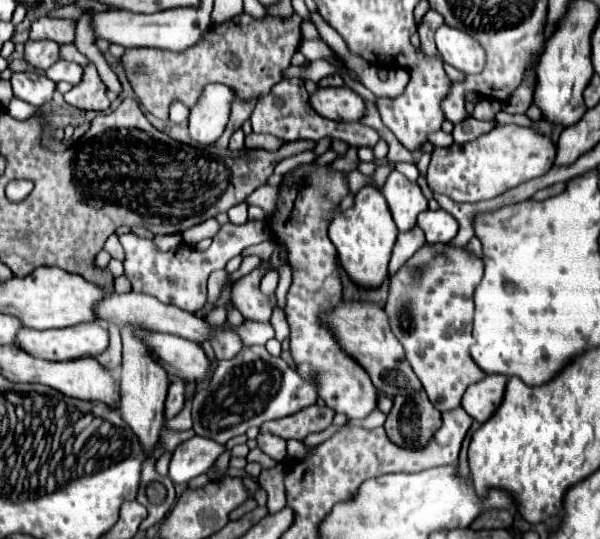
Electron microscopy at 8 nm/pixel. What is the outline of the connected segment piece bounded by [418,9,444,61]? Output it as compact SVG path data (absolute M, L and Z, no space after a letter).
M430 9L430 11L424 15L424 19L422 19L420 27L418 27L418 33L420 33L420 51L422 51L426 57L438 59L438 61L440 61L442 57L440 57L436 45L434 45L434 31L436 31L442 23L444 23L442 15L440 15L438 11Z

